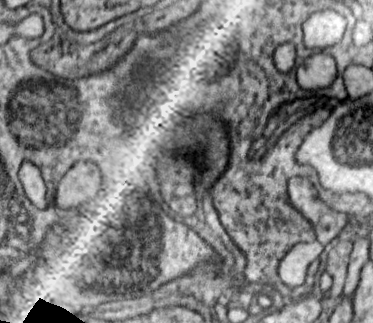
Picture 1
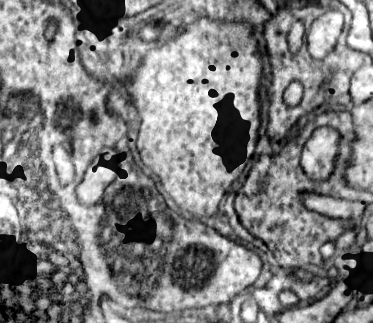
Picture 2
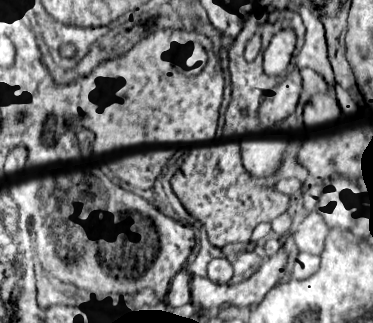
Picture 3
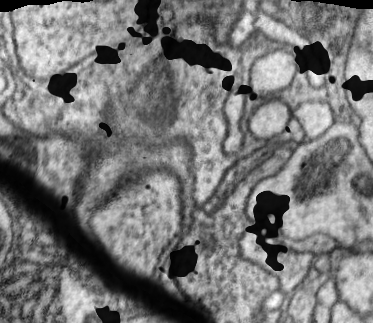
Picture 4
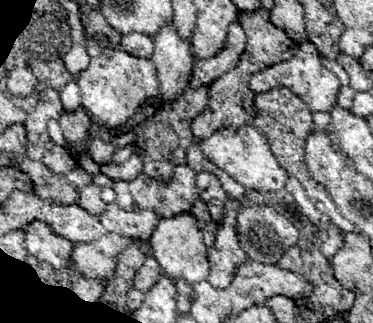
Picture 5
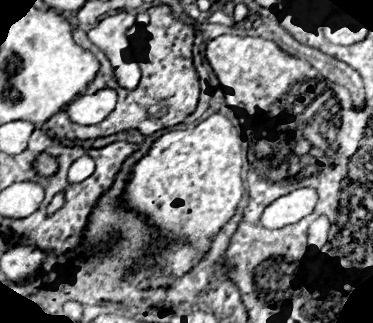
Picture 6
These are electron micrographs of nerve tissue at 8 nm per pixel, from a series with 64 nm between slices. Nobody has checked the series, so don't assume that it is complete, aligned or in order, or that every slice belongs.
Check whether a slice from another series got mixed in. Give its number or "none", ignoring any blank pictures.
5

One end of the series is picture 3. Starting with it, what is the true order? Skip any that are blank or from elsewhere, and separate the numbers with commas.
3, 2, 6, 4, 1

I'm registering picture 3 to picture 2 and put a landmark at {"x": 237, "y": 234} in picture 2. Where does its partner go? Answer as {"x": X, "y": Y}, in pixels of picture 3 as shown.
{"x": 173, "y": 213}

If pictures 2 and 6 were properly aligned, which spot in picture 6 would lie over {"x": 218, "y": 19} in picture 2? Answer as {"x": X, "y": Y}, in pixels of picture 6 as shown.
{"x": 101, "y": 272}

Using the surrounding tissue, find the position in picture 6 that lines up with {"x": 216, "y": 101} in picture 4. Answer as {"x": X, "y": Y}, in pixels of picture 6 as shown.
{"x": 73, "y": 213}

